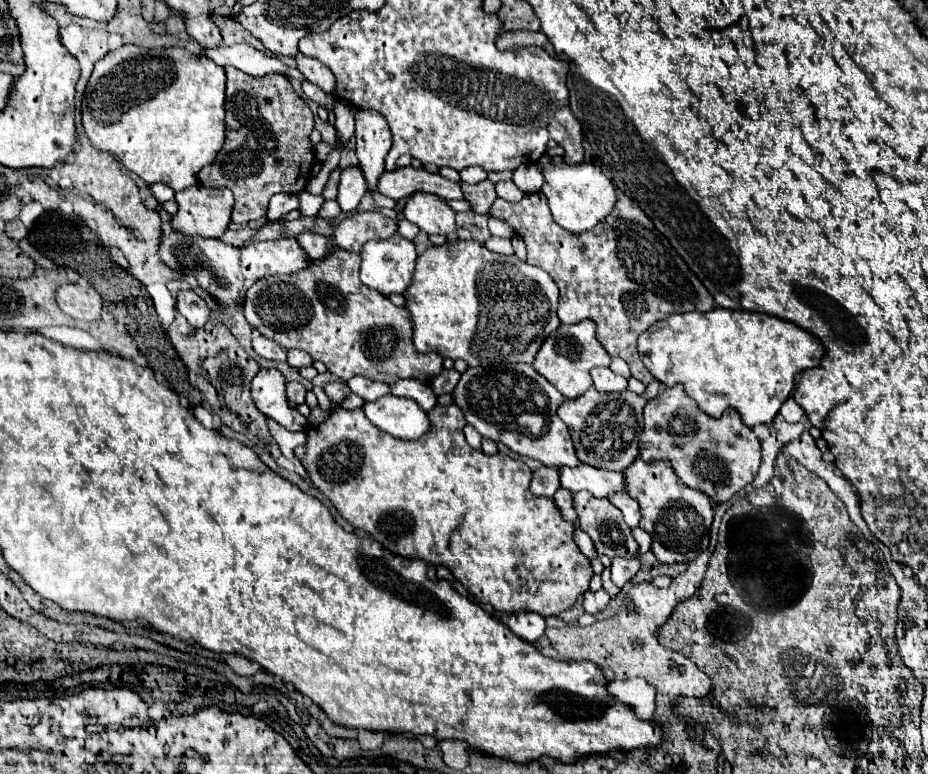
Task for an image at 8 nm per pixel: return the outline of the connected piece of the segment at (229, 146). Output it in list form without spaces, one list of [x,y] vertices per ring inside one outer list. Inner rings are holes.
[[[226,66],[226,128],[228,128],[228,142],[220,150],[216,164],[200,170],[200,184],[208,188],[226,186],[234,192],[236,204],[232,212],[232,222],[244,224],[250,220],[258,220],[266,216],[268,202],[274,194],[300,194],[310,178],[310,168],[314,162],[314,150],[310,142],[310,132],[314,128],[314,114],[308,104],[294,92],[290,80],[282,74],[266,74],[254,78],[246,72],[240,72],[234,66]]]

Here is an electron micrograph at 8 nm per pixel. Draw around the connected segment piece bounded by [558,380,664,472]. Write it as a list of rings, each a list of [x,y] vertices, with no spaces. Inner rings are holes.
[[[654,380],[644,396],[638,396],[630,390],[616,392],[616,394],[602,394],[596,392],[594,388],[588,388],[582,396],[574,400],[566,400],[558,408],[558,416],[562,422],[568,426],[578,460],[594,466],[594,468],[604,468],[604,470],[626,470],[632,460],[638,456],[638,440],[642,432],[642,408],[644,404],[654,398],[664,386]]]

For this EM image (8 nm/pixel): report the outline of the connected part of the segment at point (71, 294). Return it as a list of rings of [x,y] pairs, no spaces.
[[[80,278],[76,284],[66,282],[66,284],[58,286],[56,302],[68,316],[86,320],[86,322],[98,320],[100,312],[102,312],[100,294],[84,278]]]

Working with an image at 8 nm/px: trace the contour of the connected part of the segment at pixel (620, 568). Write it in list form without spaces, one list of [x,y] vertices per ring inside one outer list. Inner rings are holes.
[[[634,556],[634,558],[612,558],[612,582],[622,588],[638,570],[640,570],[640,560]]]

